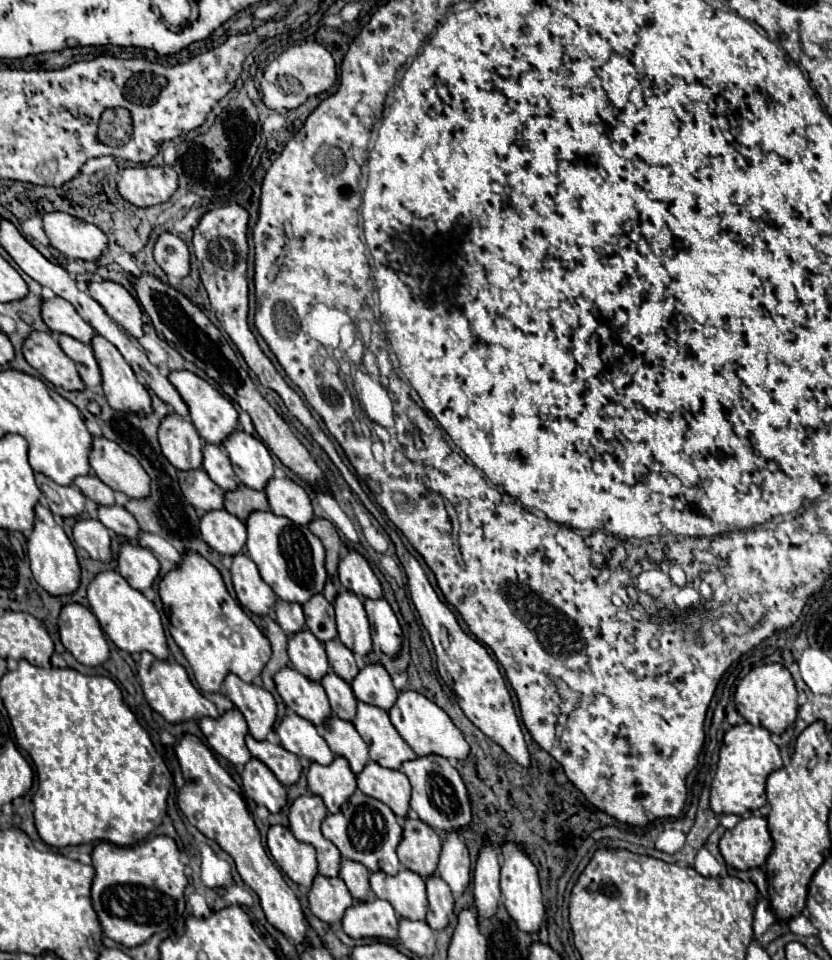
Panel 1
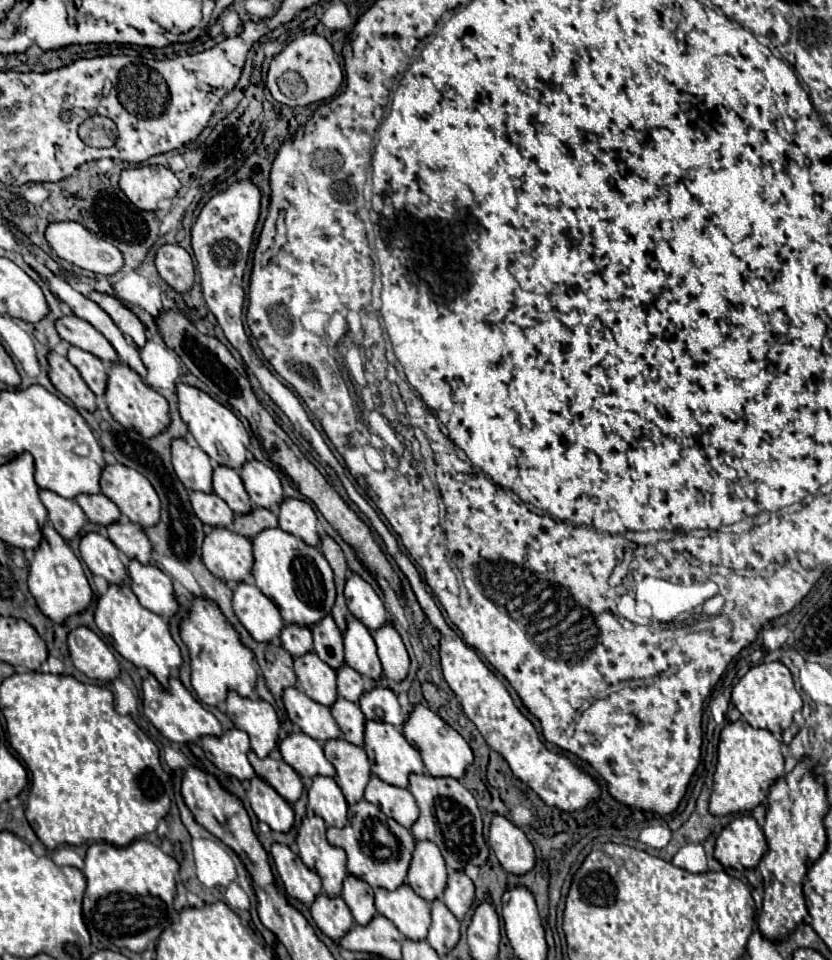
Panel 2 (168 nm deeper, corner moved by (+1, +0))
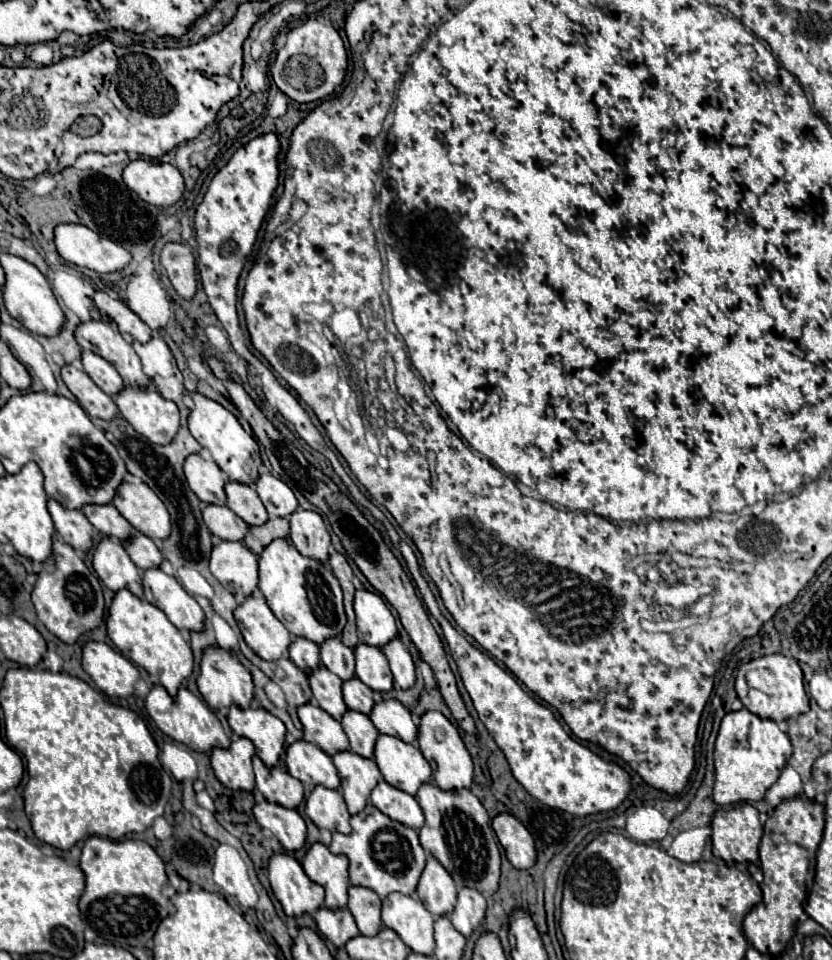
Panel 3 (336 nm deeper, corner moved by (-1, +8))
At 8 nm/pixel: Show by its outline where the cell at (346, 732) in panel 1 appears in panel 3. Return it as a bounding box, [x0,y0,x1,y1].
[334,752,380,814]

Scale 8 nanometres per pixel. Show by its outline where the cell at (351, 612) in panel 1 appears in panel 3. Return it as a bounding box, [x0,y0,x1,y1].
[356,644,394,692]

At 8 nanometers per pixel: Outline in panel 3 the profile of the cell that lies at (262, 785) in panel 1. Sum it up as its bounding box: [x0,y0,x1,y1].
[254,800,306,852]

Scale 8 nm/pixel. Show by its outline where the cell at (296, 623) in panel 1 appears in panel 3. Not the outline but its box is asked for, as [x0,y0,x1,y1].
[288,638,320,674]

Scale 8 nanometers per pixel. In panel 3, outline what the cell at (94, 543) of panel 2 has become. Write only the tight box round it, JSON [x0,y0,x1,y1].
[94,538,144,600]

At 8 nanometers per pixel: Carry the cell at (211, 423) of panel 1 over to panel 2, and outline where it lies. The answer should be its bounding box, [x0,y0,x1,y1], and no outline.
[176,384,250,468]

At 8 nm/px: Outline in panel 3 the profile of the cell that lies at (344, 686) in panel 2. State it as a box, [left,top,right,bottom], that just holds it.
[342,678,374,714]

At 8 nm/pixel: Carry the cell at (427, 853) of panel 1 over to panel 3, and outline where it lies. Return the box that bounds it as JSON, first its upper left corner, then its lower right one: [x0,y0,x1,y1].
[416,856,456,916]

